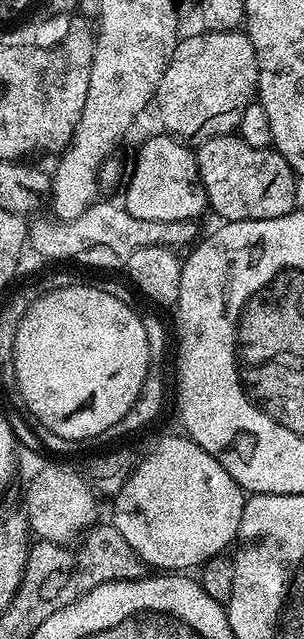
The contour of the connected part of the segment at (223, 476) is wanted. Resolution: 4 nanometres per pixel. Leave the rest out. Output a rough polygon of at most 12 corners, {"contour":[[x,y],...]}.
{"contour":[[165,437],[112,498],[146,566],[193,571],[238,540],[246,490]]}

